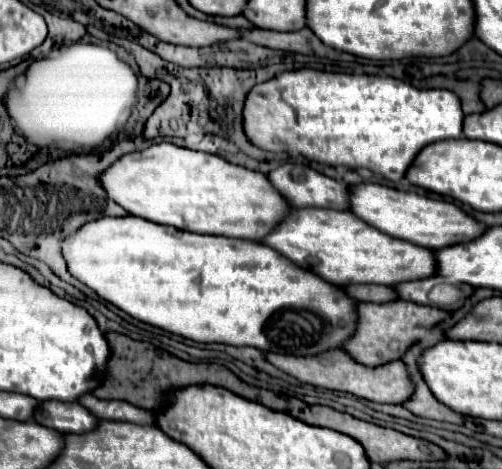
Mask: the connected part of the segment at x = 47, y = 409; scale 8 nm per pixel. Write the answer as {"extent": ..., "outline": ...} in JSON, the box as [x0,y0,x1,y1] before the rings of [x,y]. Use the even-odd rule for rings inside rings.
{"extent":[33,400,97,434],"outline":[[[45,400],[39,402],[39,406],[35,408],[33,422],[63,434],[65,432],[79,434],[79,432],[89,432],[97,424],[97,418],[77,402]]]}

